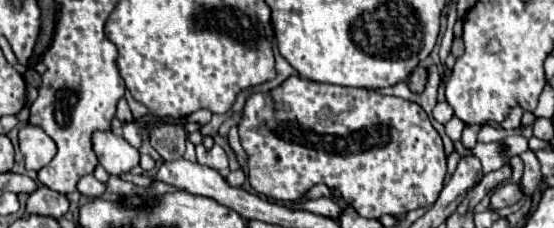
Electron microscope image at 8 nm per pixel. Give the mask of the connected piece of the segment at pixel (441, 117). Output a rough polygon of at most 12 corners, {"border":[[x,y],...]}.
{"border":[[437,103],[433,117],[447,123],[453,117],[453,109],[447,103]]}

